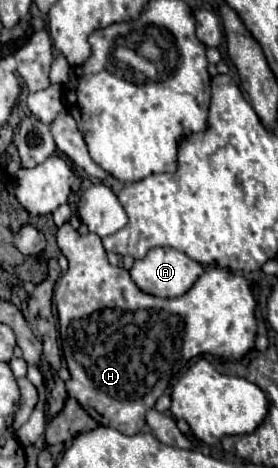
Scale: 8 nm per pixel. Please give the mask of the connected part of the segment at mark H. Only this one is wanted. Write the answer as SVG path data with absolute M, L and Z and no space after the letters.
M69 223L58 228L57 244L69 259L67 273L55 285L55 303L59 315L61 347L71 371L67 393L103 427L113 427L123 435L137 435L145 427L145 413L163 395L167 385L187 363L203 353L239 361L255 345L257 319L253 281L225 269L207 269L195 285L181 297L163 299L141 291L125 267L113 267L107 261L101 238L95 233L79 235Z

